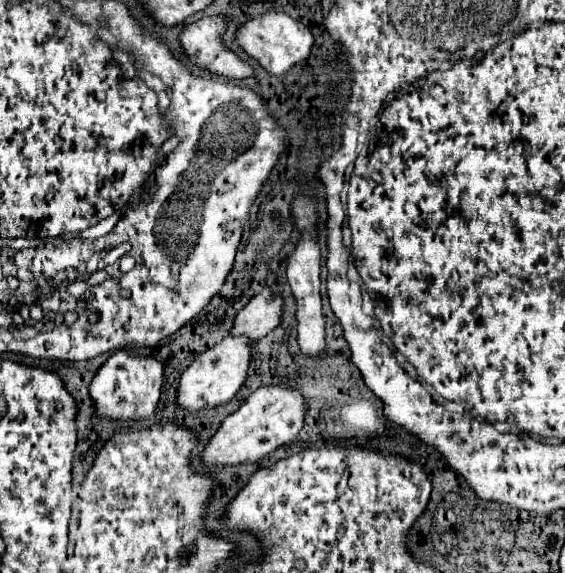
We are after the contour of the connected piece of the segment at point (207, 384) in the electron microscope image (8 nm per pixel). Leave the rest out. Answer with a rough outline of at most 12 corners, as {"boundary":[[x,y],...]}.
{"boundary":[[227,336],[183,372],[187,410],[229,402],[247,378],[251,340]]}

